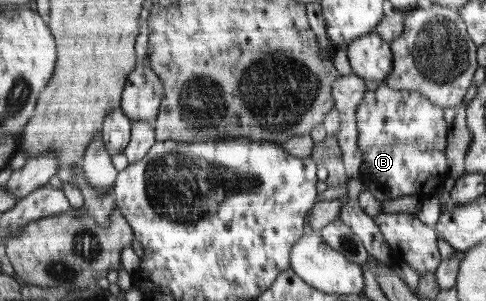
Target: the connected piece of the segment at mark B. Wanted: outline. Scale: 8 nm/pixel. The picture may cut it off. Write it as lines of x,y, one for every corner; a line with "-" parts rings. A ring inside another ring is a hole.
385,80
379,81
379,87
375,91
367,90
363,98
356,111
357,143
363,158
361,175
382,187
391,200
411,194
423,194
426,198
433,196
433,192
441,188
441,184
445,182
445,178
449,179
450,174
445,150
448,148
451,126
445,122
443,109
435,106
419,91
393,89

